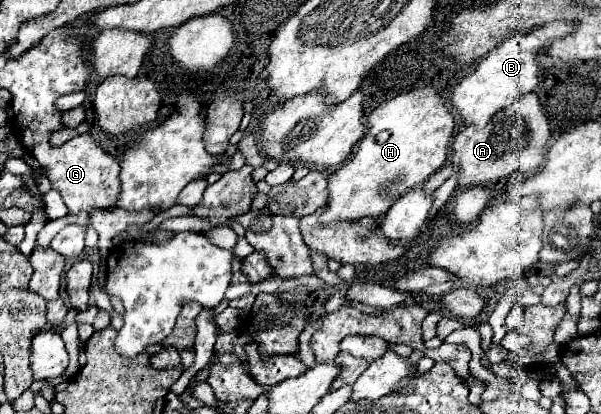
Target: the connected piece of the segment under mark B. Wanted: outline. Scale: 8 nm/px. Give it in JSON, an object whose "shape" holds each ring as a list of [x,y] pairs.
{"shape":[[[553,21],[553,23],[547,23],[543,27],[533,29],[527,35],[513,35],[513,37],[505,39],[499,47],[495,47],[491,53],[487,53],[479,61],[477,69],[469,77],[461,79],[461,83],[453,91],[451,105],[459,111],[463,121],[473,123],[477,127],[485,127],[489,123],[489,119],[499,109],[509,107],[519,95],[525,95],[537,87],[537,83],[539,83],[539,79],[537,79],[537,75],[539,75],[537,55],[551,41],[571,33],[571,29],[575,29],[575,25],[571,21]]]}

